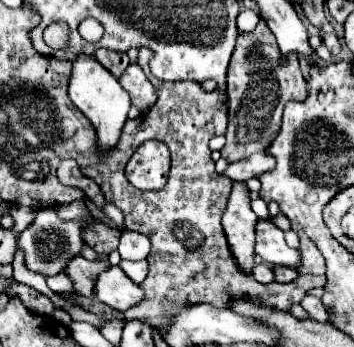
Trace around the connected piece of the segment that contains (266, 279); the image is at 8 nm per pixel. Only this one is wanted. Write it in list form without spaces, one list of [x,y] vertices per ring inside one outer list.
[[[256,265],[252,271],[252,277],[256,277],[258,283],[272,283],[274,281],[274,273],[266,265]]]

